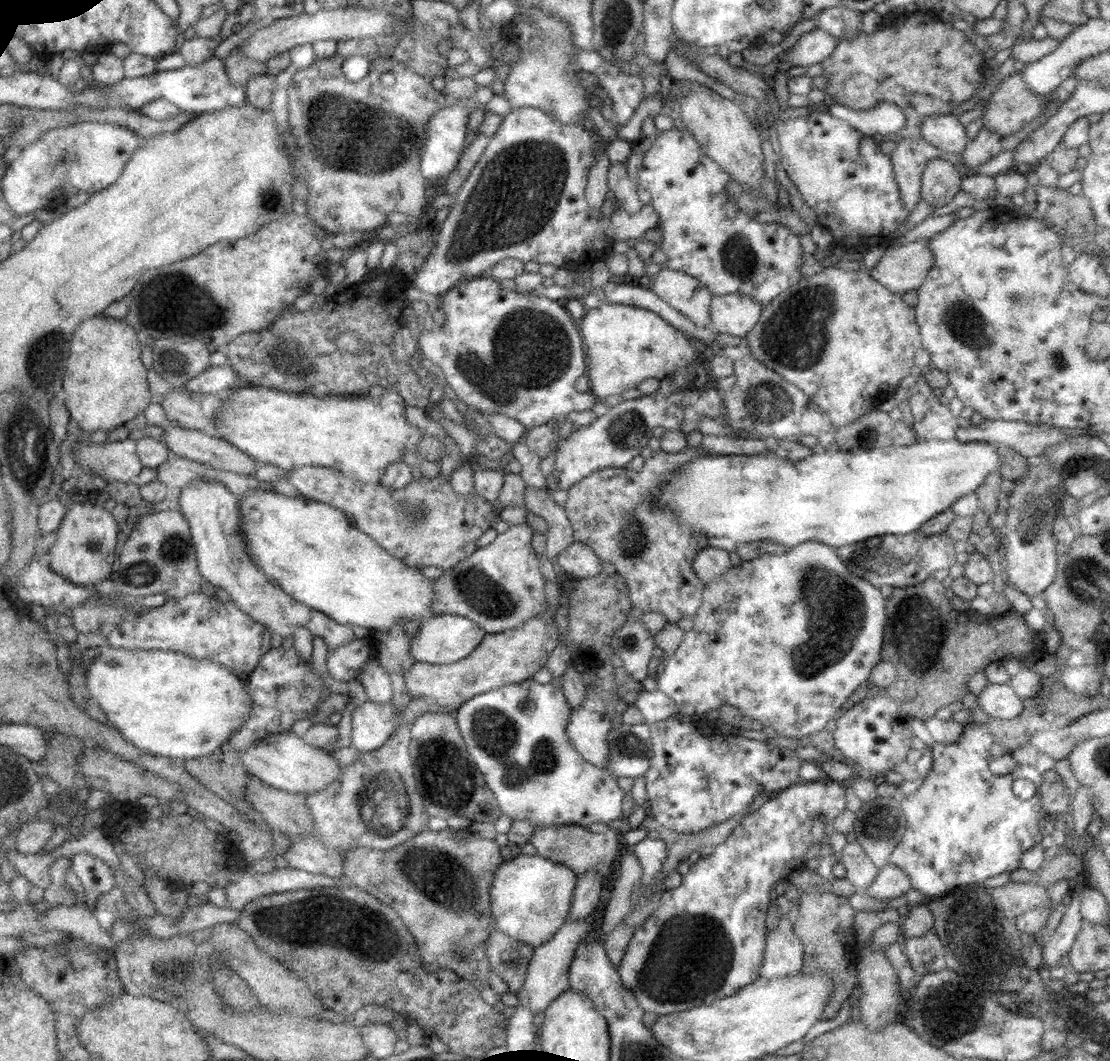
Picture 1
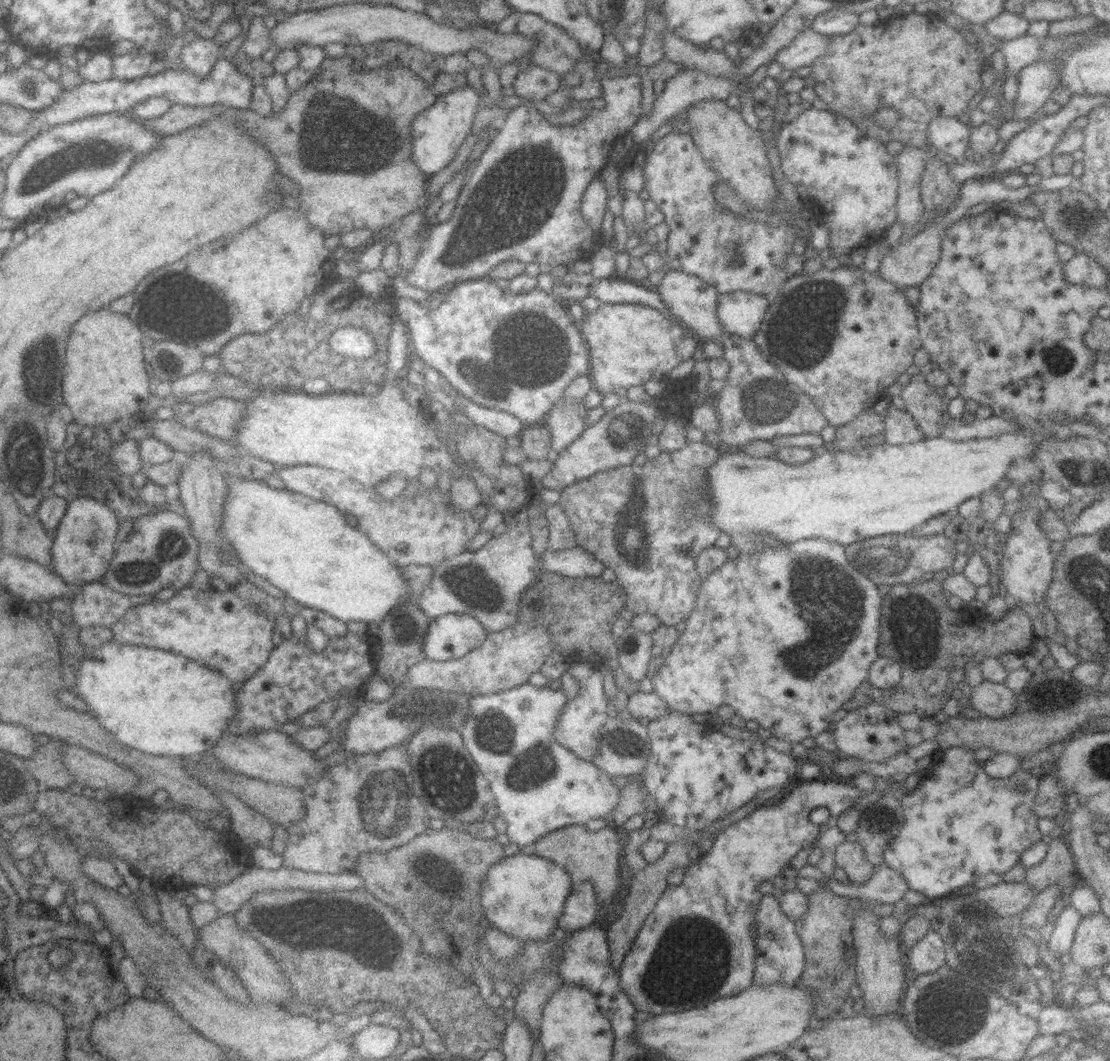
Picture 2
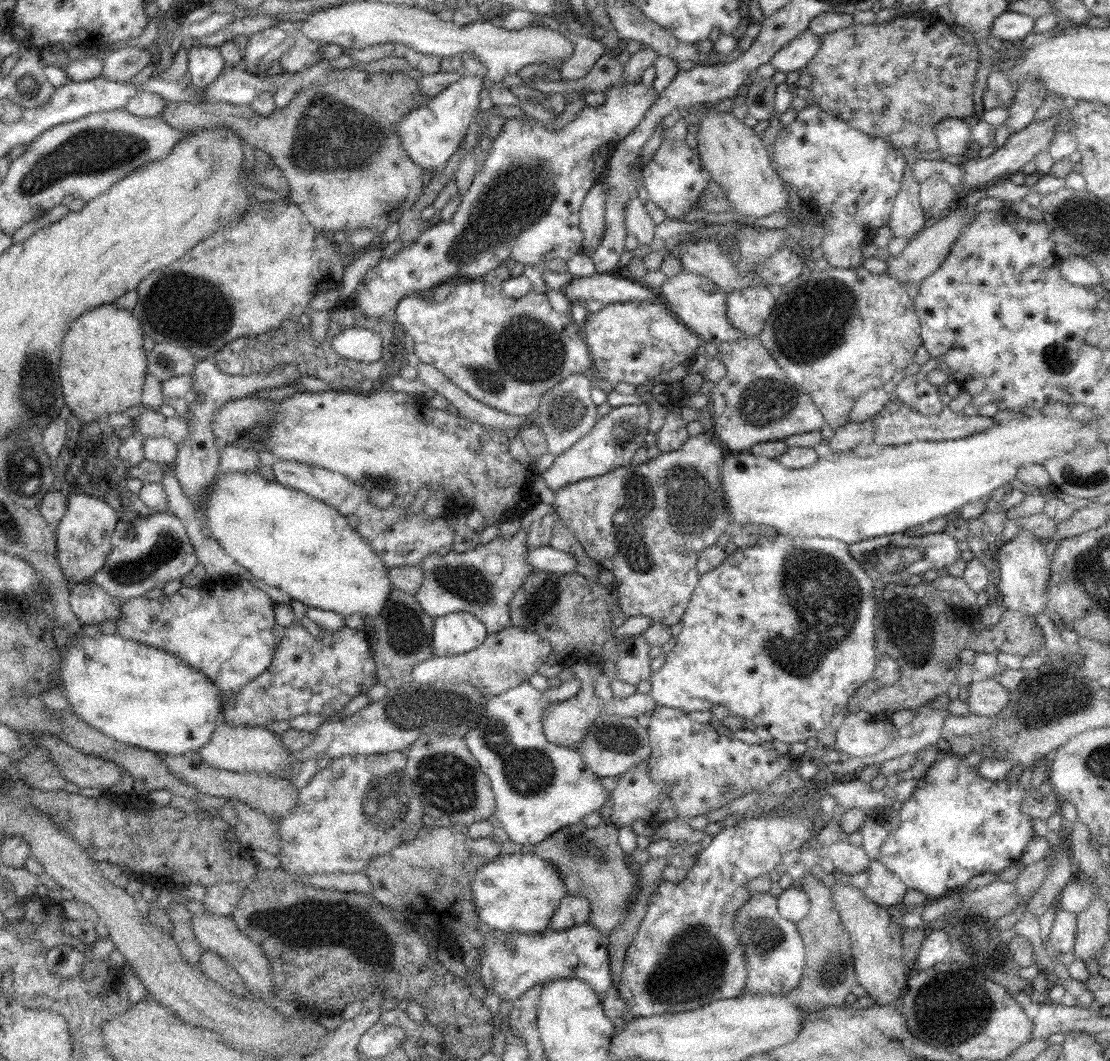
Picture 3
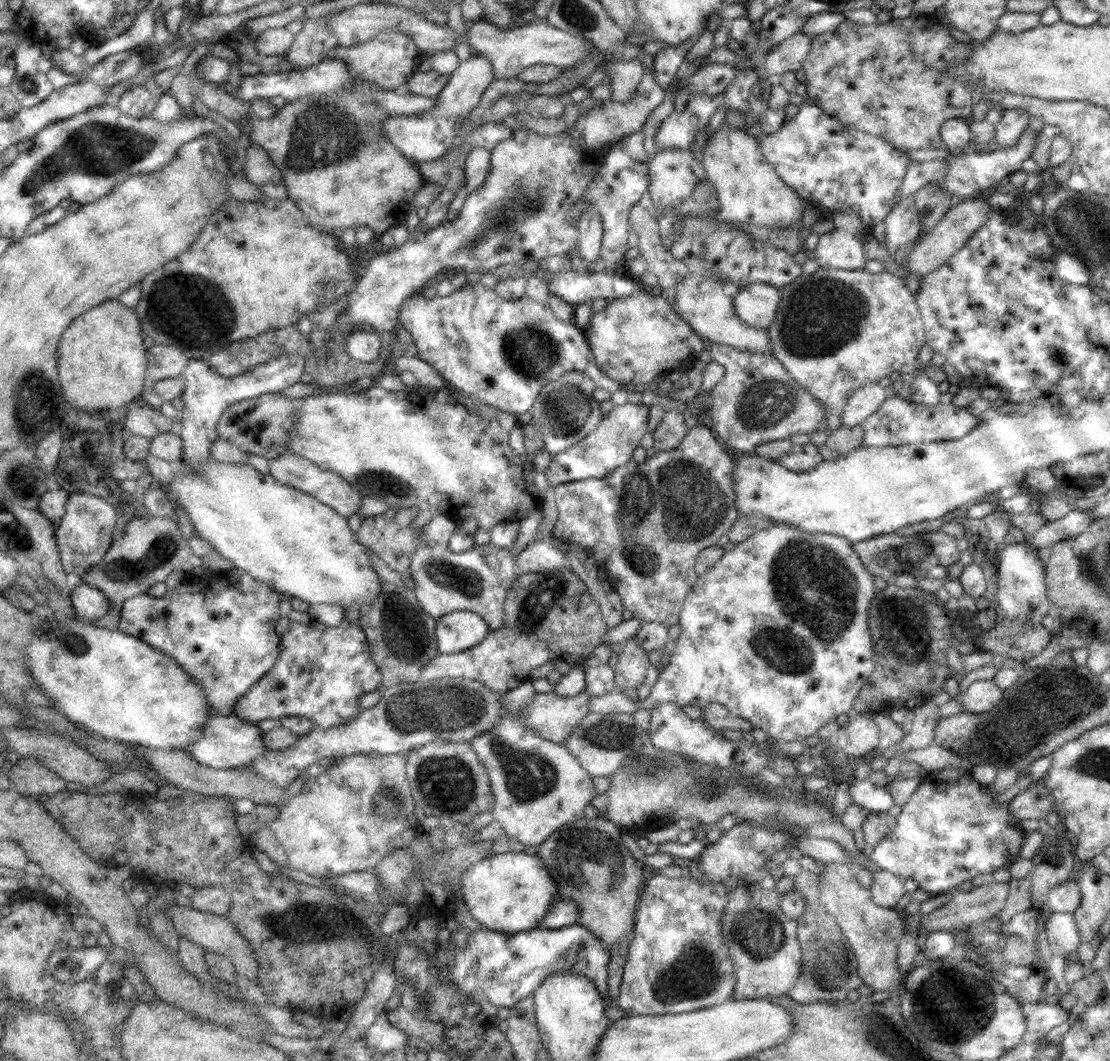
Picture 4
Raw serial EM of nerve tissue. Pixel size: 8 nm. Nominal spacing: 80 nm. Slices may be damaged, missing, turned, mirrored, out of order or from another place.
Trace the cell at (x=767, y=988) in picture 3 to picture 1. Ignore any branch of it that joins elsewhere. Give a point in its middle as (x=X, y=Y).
(x=783, y=957)

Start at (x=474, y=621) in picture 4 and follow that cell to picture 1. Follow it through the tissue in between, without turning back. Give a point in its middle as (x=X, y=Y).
(x=441, y=639)

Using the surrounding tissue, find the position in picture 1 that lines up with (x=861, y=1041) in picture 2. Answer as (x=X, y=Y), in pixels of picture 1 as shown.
(x=861, y=1041)

